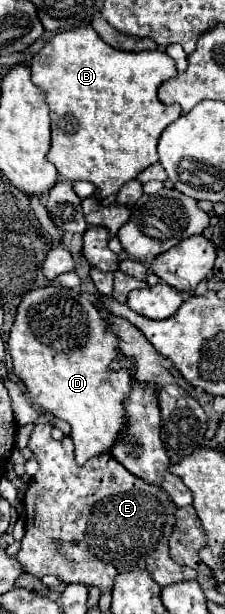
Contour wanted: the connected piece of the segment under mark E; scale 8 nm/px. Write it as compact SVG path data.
M39 421L29 439L29 449L37 455L39 471L31 479L29 489L23 497L27 521L17 559L25 567L25 571L35 577L55 575L61 577L63 583L85 583L87 587L95 585L101 591L113 587L117 573L133 569L149 571L153 581L161 587L185 579L197 579L197 573L193 569L181 567L169 557L169 535L175 519L175 503L169 499L169 495L161 487L145 483L139 477L131 475L109 453L97 455L97 459L89 459L89 463L85 465L77 465L71 437L55 441L51 437L51 429L53 427L47 421Z

